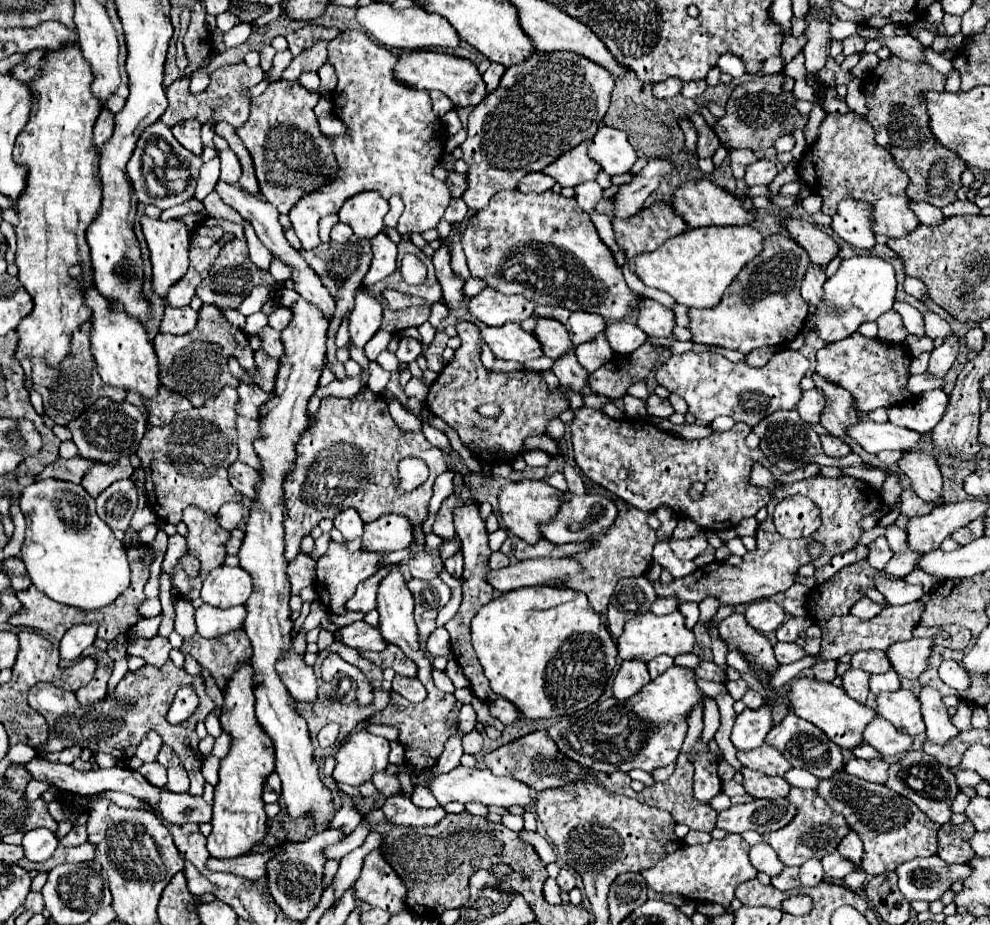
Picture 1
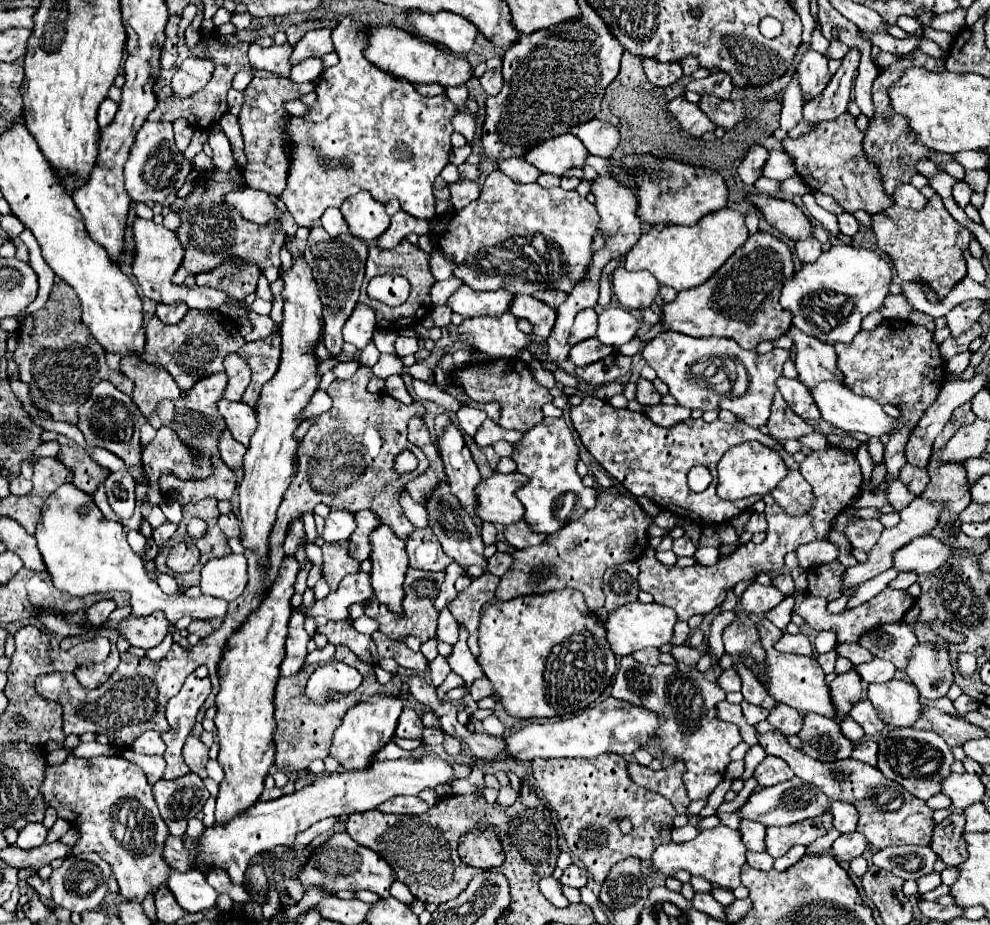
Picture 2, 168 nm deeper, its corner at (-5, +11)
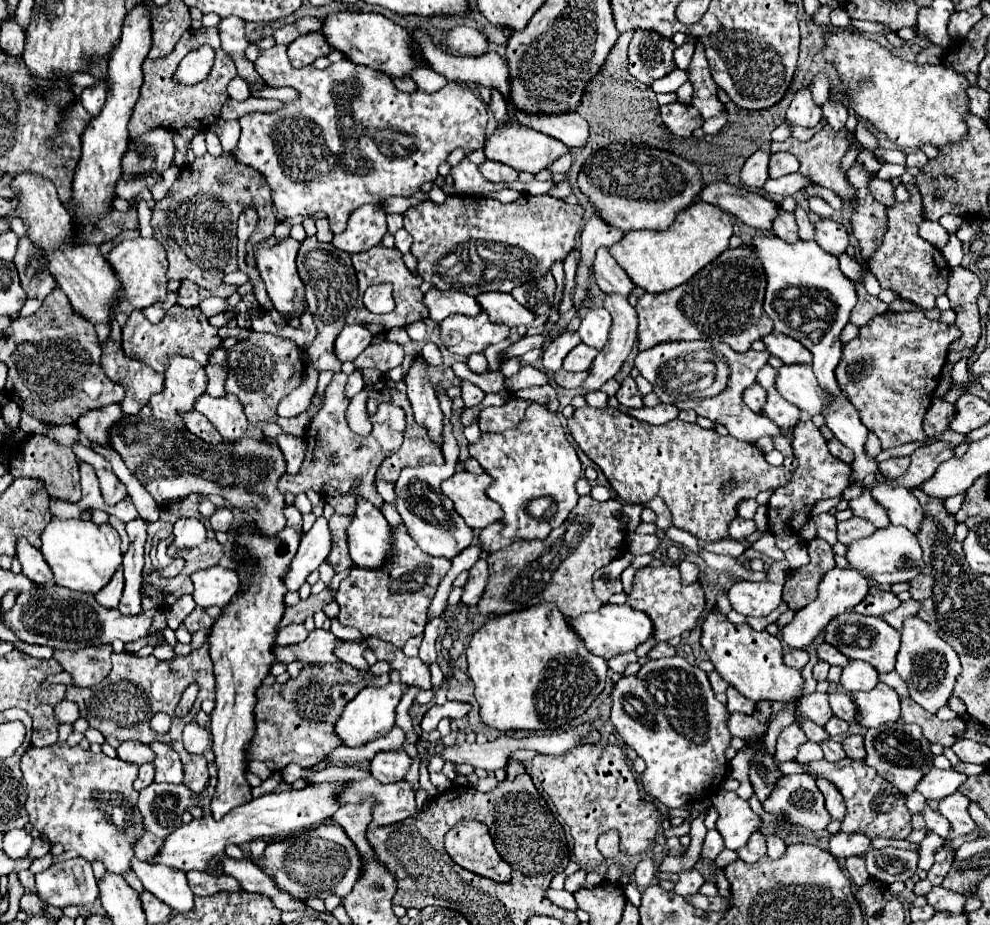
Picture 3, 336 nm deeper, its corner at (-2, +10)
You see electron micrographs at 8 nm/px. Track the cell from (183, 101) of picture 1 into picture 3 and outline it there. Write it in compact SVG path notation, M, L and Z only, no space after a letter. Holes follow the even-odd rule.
M202 27L200 31L192 31L192 29L186 31L168 57L146 59L142 69L144 69L144 85L142 85L140 99L136 103L134 115L132 115L130 123L128 123L128 131L130 131L132 137L140 137L142 133L146 133L150 129L156 129L156 127L164 127L164 129L170 129L170 131L178 131L182 127L194 127L198 131L210 129L216 123L216 119L220 117L222 105L228 101L226 87L236 77L234 61L220 47L220 35L218 35L216 27L212 27L212 29ZM200 45L210 45L216 51L216 61L214 61L214 67L212 67L208 79L198 83L198 85L176 85L172 81L174 69L178 67L180 59L186 53L190 53L192 49L198 49Z

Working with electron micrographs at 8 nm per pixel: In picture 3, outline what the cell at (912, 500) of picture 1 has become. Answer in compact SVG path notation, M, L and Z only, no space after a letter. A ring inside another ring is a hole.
M894 457L894 459L886 459L880 463L880 471L884 473L884 477L888 479L898 479L902 475L906 475L910 465L910 457Z

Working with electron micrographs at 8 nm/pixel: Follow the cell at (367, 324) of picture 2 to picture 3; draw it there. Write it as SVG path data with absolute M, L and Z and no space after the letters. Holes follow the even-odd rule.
M352 323L352 325L344 325L344 329L340 331L340 337L336 339L336 355L340 361L354 361L364 347L370 345L372 333L360 325L360 323Z

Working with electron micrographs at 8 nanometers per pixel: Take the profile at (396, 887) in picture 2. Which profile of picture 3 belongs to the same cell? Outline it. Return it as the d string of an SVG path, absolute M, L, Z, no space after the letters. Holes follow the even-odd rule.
M364 801L356 805L342 805L338 813L332 815L332 821L338 821L338 825L356 843L363 857L369 861L375 861L376 853L364 835L364 829L370 825L370 819L372 819L372 801Z

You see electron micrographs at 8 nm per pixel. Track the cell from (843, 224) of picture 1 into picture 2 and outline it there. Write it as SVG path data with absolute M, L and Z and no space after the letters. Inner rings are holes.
M849 212L841 214L841 216L839 216L839 230L841 230L841 234L845 234L845 236L853 236L853 234L857 232L857 220L855 220L855 216L849 214Z

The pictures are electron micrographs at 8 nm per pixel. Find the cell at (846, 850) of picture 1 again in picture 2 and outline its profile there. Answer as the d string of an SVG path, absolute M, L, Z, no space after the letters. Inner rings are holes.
M833 800L829 812L833 816L833 826L839 832L855 832L859 814L857 814L853 804L847 804L847 802L841 802L841 800Z

